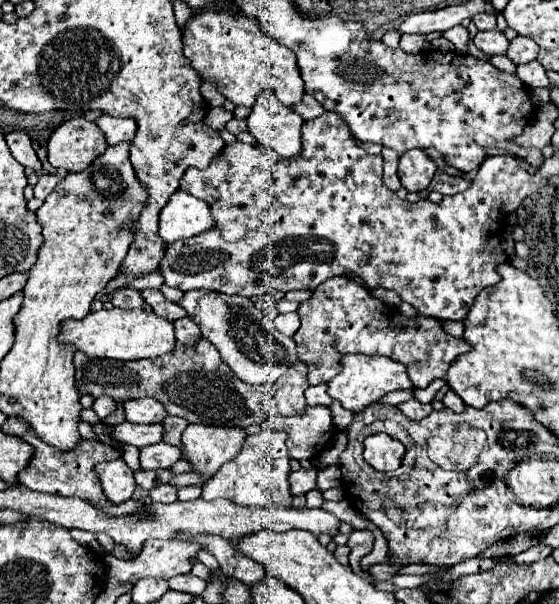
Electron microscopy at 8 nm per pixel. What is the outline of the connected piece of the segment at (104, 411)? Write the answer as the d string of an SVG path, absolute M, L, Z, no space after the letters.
M100 397L100 399L96 399L94 405L92 405L92 409L96 411L96 415L98 415L100 419L110 417L110 415L116 411L116 407L118 407L118 403L114 403L110 397Z

